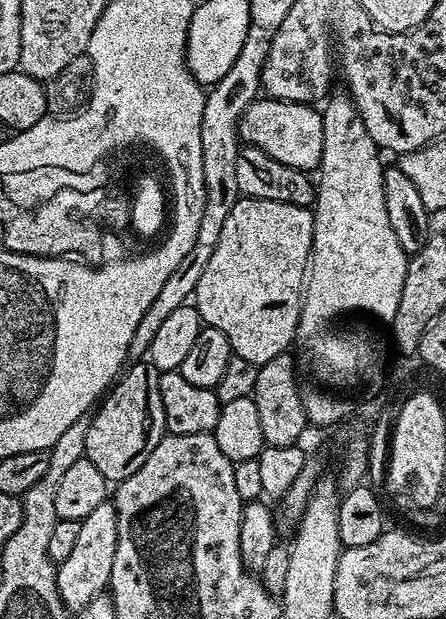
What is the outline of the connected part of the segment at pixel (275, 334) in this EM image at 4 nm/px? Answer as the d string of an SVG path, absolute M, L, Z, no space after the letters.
M239 198L235 206L231 206L231 214L227 214L227 222L223 222L223 230L219 230L219 242L211 254L211 259L207 261L207 266L203 266L203 275L199 278L199 286L195 286L192 303L195 305L198 314L201 316L202 325L209 325L221 330L227 336L230 343L232 355L239 361L246 360L252 366L260 366L271 362L279 354L289 352L292 349L293 339L299 336L297 327L301 317L301 297L305 281L307 279L307 269L309 267L309 255L313 249L313 214L309 208L303 206L291 206L287 202L271 202L270 200L250 200Z

